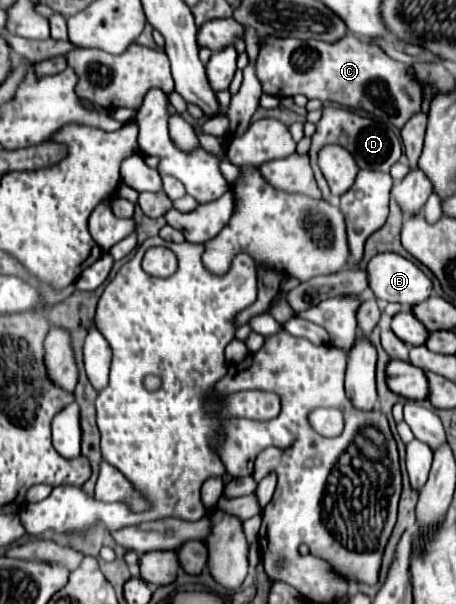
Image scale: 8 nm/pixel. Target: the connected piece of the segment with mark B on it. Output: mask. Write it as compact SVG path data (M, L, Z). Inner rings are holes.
M378 254L368 262L368 282L378 300L412 308L432 294L432 280L400 254Z

